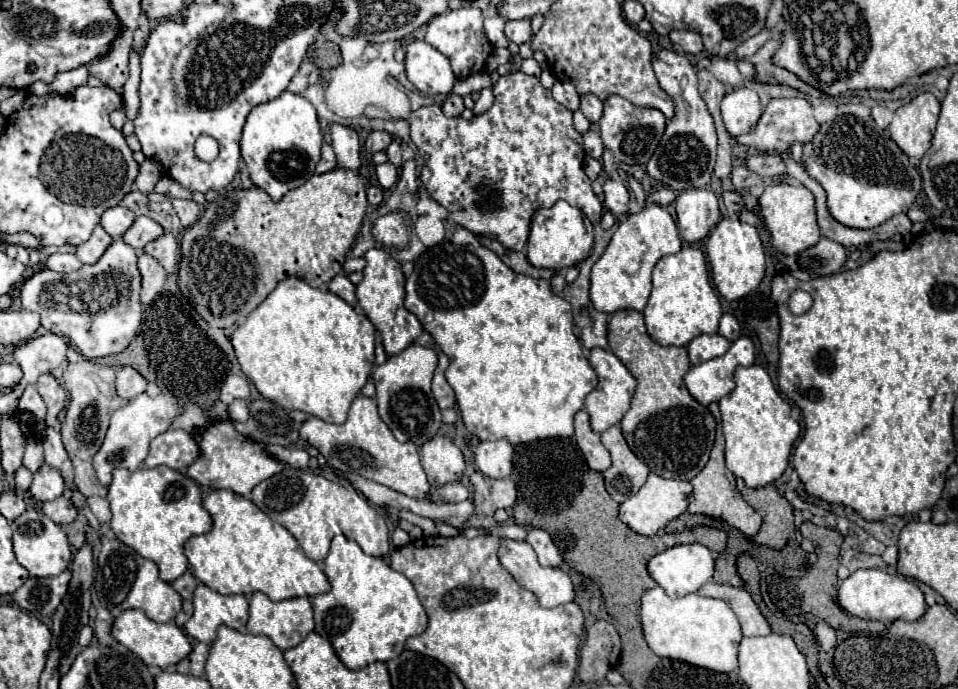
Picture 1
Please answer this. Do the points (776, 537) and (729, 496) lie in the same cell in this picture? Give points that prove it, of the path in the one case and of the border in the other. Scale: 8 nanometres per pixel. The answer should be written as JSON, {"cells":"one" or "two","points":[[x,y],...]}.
{"cells":"two","points":[[736,478],[736,486],[741,497],[763,518],[763,524],[759,532],[751,539]]}

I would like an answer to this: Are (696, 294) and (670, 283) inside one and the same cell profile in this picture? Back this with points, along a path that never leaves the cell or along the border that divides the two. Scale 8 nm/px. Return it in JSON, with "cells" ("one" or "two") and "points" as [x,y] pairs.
{"cells":"one","points":[[682,287]]}

